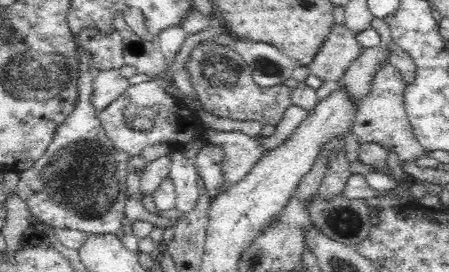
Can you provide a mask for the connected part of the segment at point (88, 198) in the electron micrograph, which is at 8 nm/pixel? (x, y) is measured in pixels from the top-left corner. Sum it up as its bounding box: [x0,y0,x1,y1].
[16,47,130,235]

